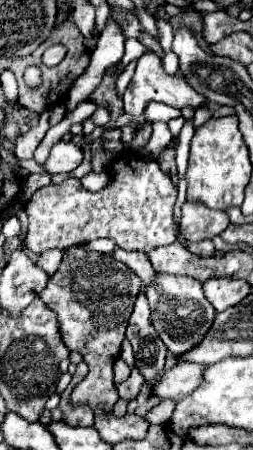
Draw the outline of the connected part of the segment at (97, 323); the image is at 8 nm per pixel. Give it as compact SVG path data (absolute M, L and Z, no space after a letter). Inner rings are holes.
M73 246L65 250L57 274L39 294L39 298L59 314L61 336L65 338L69 350L81 352L85 364L89 366L87 382L81 382L81 386L73 392L71 400L75 404L87 402L91 408L111 410L119 400L117 388L113 384L113 362L121 352L125 328L141 288L141 278L137 278L133 270L117 262L111 254L87 252L83 246Z

